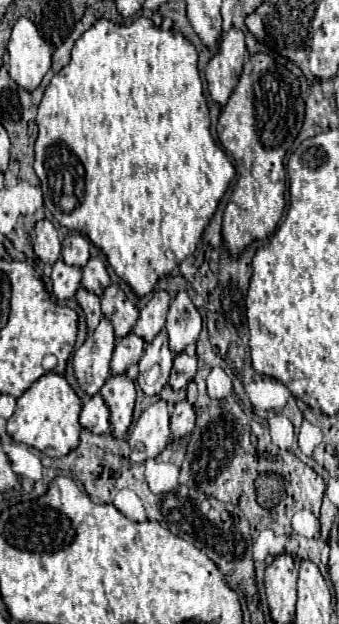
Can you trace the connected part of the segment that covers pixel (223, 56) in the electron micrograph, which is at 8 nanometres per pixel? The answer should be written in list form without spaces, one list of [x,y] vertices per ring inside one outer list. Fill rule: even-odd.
[[[232,26],[228,32],[222,34],[218,52],[210,58],[206,66],[206,82],[210,96],[216,104],[224,106],[238,84],[242,64],[246,60],[246,44],[244,44],[244,32],[236,26]]]

